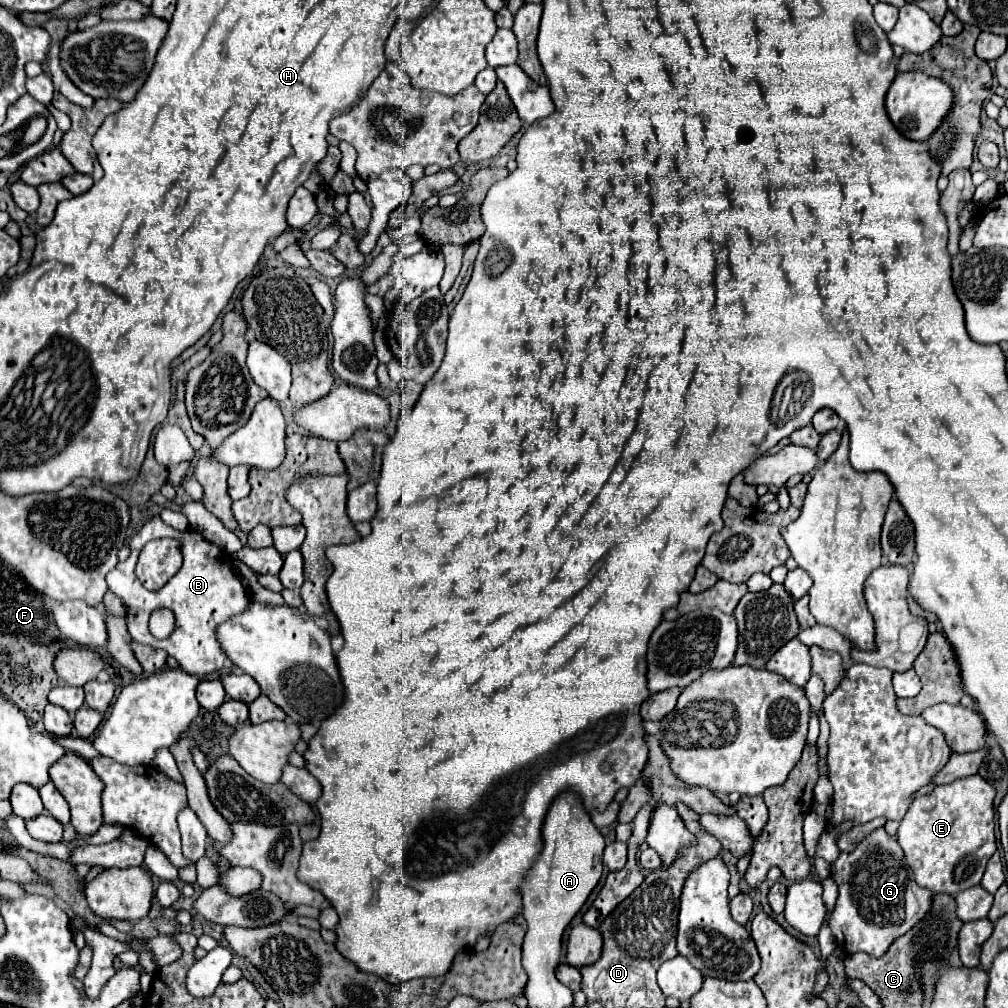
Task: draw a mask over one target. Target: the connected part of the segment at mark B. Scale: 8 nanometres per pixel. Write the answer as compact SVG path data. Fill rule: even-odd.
M158 516L152 518L150 522L146 522L142 526L142 530L136 536L132 536L130 548L132 548L130 558L124 562L118 562L118 566L106 576L106 582L108 582L108 588L116 596L120 596L126 604L126 622L128 622L128 632L130 632L132 640L152 646L152 648L166 650L170 656L174 656L178 660L178 664L184 672L196 674L198 678L202 678L204 674L210 674L214 670L220 670L224 666L226 654L216 638L216 628L220 626L220 622L226 622L228 618L244 612L246 606L250 606L248 592L232 570L232 558L224 550L220 550L216 544L202 538L202 534L198 534L196 530L178 532L172 526L164 524ZM152 538L178 540L180 552L184 558L184 564L178 570L178 574L162 590L156 590L156 592L142 588L142 582L136 578L135 574L136 560L142 550L142 542L148 542ZM156 608L172 610L174 618L176 618L174 632L166 640L154 638L148 630L150 614Z

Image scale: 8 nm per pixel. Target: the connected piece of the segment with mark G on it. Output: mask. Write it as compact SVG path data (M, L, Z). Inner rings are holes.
M884 828L872 830L852 852L842 852L832 862L830 878L838 886L838 902L828 924L844 954L886 954L890 944L912 930L932 908L932 892L914 882L904 852Z

